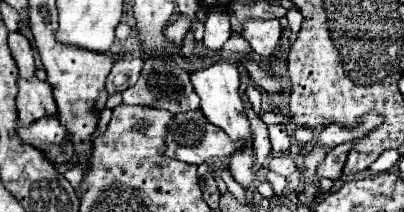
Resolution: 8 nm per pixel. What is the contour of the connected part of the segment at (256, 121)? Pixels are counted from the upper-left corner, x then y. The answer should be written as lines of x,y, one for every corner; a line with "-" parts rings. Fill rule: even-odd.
243,95
242,96
242,102
243,102
243,105
245,107
246,115
247,115
249,121
250,121
250,127
251,127
252,137
253,137
254,159
255,159
255,164
254,164
254,169
253,170
255,172
257,172
261,167
263,167
266,164
267,158
268,158
268,156
272,152
270,141
269,141
269,138
268,138
267,125
259,118
259,115
255,114
255,112
253,111
252,107
245,106
248,103
248,97
247,97
247,95

